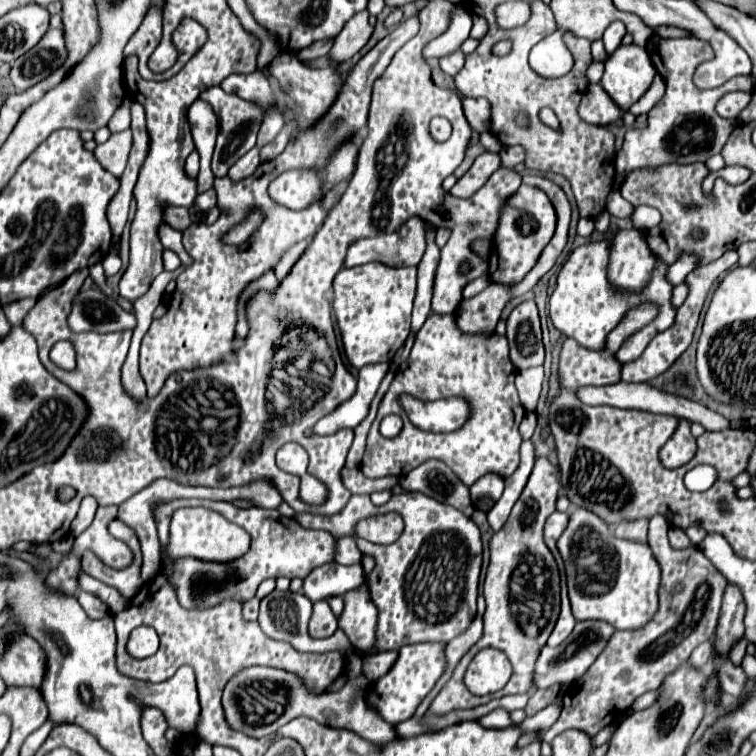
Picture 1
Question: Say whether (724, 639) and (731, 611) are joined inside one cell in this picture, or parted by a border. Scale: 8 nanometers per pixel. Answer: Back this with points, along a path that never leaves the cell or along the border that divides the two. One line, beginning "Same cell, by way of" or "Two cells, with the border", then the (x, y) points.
Same cell, by way of (723, 635)

